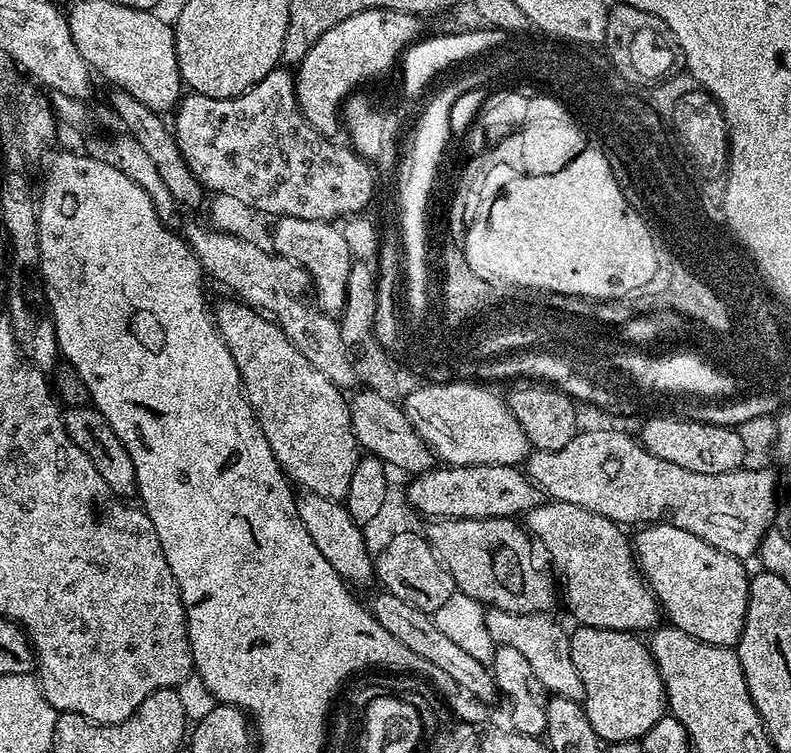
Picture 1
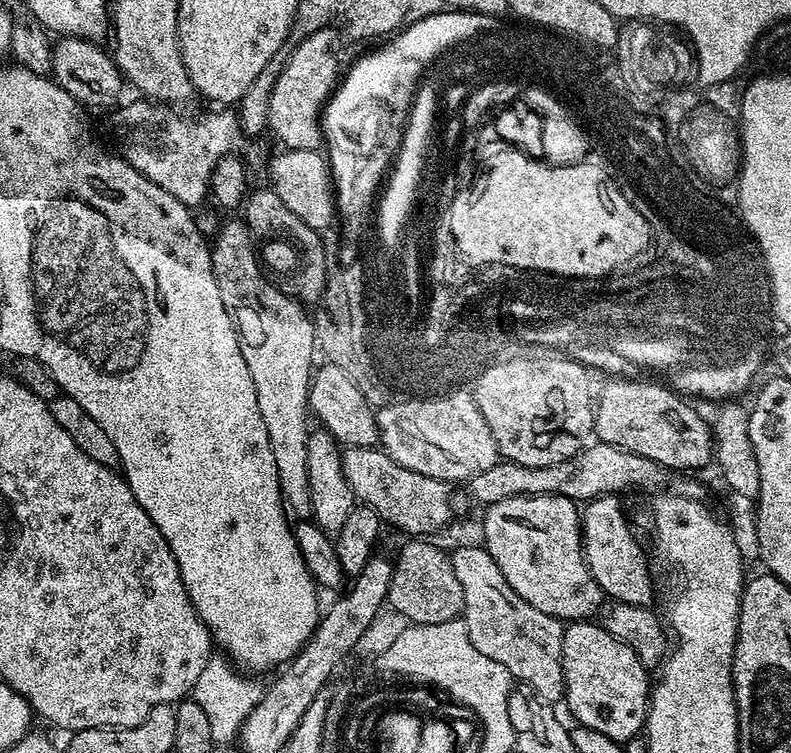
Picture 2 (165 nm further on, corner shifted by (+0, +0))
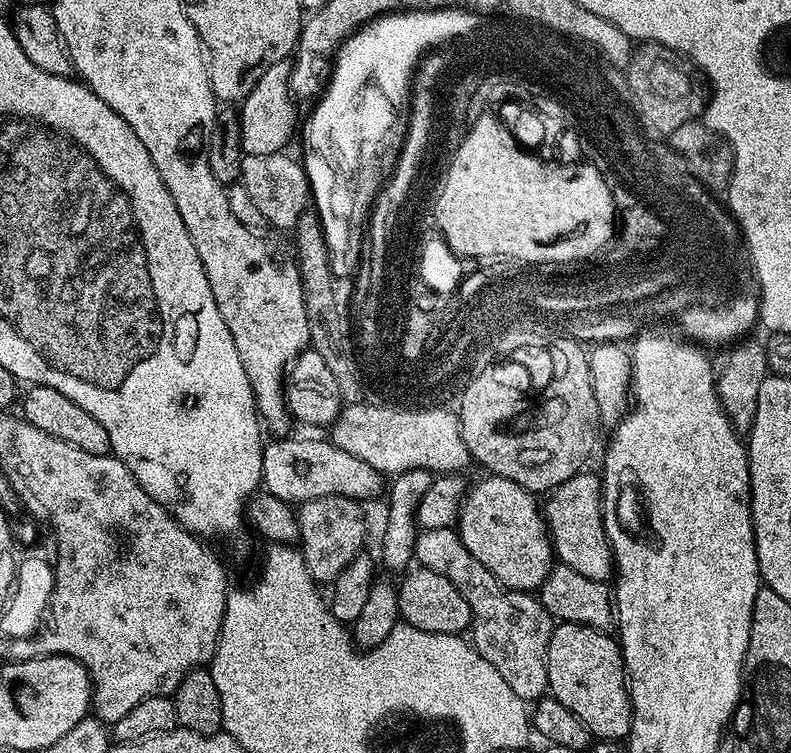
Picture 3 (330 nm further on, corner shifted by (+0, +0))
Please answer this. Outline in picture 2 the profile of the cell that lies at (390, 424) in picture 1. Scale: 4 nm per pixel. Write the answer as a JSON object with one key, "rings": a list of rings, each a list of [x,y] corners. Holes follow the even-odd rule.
{"rings":[[[329,362],[322,363],[312,373],[312,383],[308,385],[308,406],[313,417],[321,420],[323,431],[329,432],[336,443],[350,448],[370,448],[379,441],[376,429],[376,413],[360,392],[355,382],[339,368]]]}

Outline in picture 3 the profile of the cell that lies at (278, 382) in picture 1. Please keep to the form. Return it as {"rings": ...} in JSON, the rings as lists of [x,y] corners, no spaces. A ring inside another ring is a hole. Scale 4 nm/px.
{"rings":[[[329,496],[318,500],[305,500],[299,505],[299,547],[304,566],[313,581],[335,581],[337,576],[355,556],[361,555],[364,544],[364,512],[359,503],[345,496]],[[301,544],[301,545],[300,545]],[[304,547],[304,548],[303,548]]]}

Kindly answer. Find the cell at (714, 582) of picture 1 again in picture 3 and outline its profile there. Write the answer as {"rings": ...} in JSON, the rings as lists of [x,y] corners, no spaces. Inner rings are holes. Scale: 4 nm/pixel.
{"rings":[[[581,470],[551,489],[548,505],[543,505],[546,527],[552,537],[552,547],[557,561],[564,562],[568,556],[588,556],[591,552],[609,551],[610,545],[604,535],[604,510],[602,507],[602,480],[589,470]]]}

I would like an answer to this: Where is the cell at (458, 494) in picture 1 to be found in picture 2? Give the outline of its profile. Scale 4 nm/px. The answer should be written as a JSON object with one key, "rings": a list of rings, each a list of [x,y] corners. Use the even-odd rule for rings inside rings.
{"rings":[[[379,447],[350,448],[342,452],[342,470],[350,490],[361,505],[374,509],[385,525],[393,524],[400,532],[412,538],[424,538],[429,533],[451,525],[452,488],[446,480],[426,478],[426,474],[414,474],[406,466],[398,466]]]}

